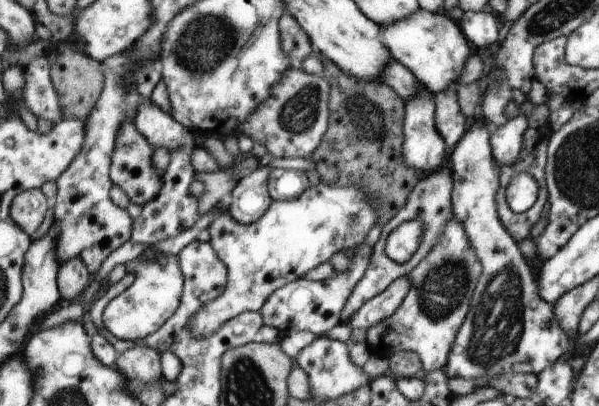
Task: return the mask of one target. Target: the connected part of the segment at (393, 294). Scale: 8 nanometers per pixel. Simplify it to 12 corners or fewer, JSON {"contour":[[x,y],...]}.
{"contour":[[407,277],[366,301],[345,325],[368,329],[388,319],[408,291]]}

